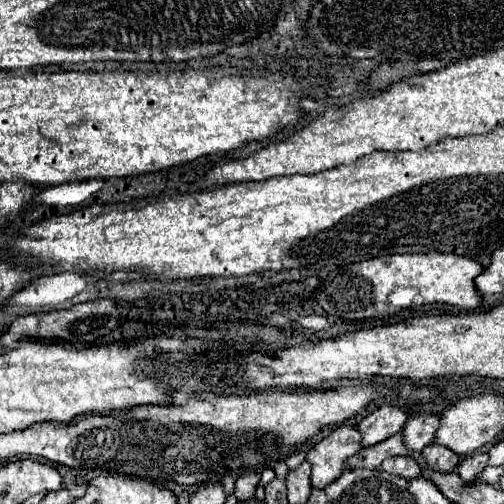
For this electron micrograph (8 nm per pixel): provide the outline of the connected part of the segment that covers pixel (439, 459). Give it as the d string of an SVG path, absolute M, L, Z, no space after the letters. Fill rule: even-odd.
M436 442L428 444L424 450L422 450L422 456L424 460L428 462L430 468L438 470L438 472L452 472L454 466L460 462L460 458L446 446L440 446Z

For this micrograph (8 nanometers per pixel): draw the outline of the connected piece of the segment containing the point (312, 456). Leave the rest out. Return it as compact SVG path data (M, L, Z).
M342 424L330 432L322 442L318 442L308 452L308 462L312 464L312 486L326 488L342 472L348 456L354 456L360 450L362 434L350 424Z

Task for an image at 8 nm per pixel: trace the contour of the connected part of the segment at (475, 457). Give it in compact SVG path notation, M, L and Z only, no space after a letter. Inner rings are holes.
M478 452L478 454L472 454L468 458L464 458L458 466L456 466L456 472L460 474L460 478L464 482L474 482L474 478L488 466L488 454L486 452Z

